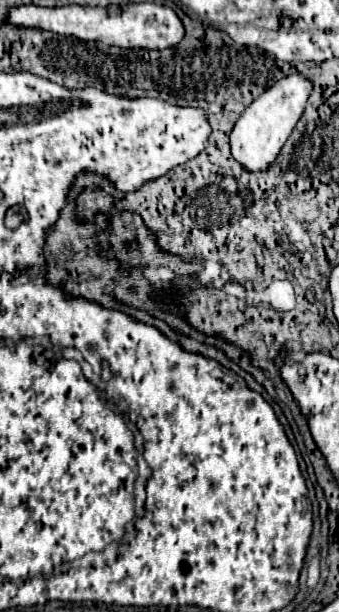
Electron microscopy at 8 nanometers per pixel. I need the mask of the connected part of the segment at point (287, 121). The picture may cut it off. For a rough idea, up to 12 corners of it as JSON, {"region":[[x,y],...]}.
{"region":[[291,73],[239,117],[231,153],[267,169],[301,119],[311,79]]}

